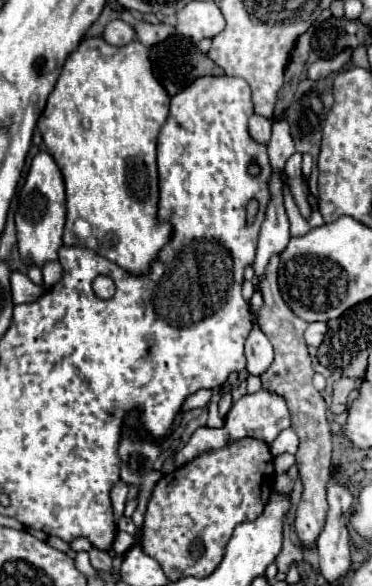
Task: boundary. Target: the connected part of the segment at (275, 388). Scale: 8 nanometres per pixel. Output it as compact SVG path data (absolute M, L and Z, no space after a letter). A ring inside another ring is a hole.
M274 255L268 263L266 279L260 283L260 287L264 291L264 307L258 315L258 323L260 323L262 331L266 333L266 337L270 339L270 343L274 345L274 355L276 355L272 365L262 373L262 387L274 395L280 395L286 401L290 415L292 415L292 429L300 437L296 463L300 469L300 479L302 479L304 491L302 491L302 499L300 499L298 511L296 511L296 533L302 543L312 547L312 545L316 545L318 533L322 531L326 511L328 511L326 483L328 483L328 477L332 471L332 449L334 449L332 447L332 429L330 429L330 421L326 417L326 411L328 411L326 401L312 385L312 375L314 375L312 357L310 357L308 345L304 341L304 331L306 331L308 323L304 319L300 319L298 315L294 315L292 309L282 299L282 293L278 287L278 265L280 265L280 257Z

